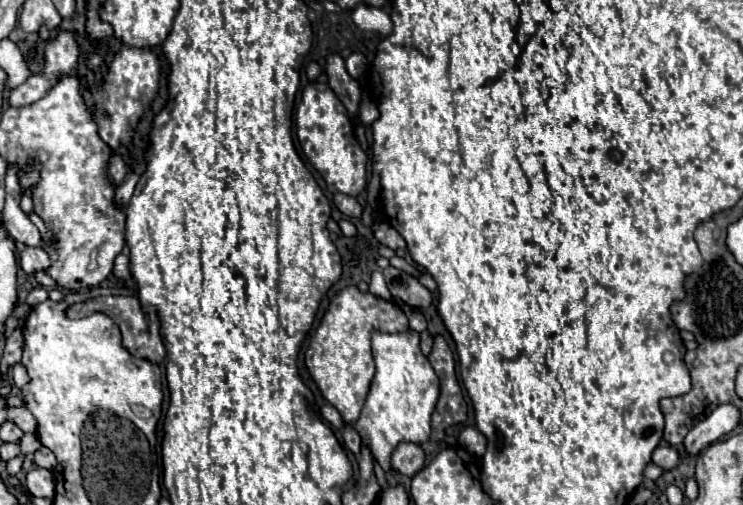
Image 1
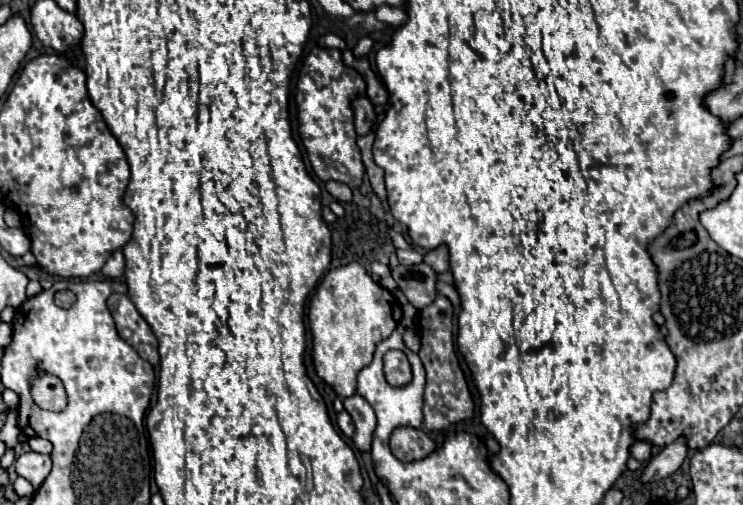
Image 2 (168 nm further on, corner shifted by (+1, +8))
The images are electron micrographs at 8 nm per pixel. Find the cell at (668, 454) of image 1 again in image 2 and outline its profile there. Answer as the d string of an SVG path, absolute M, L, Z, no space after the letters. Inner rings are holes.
M637 440L637 442L633 442L633 444L629 446L629 452L631 452L631 456L633 456L635 460L647 462L647 460L651 458L651 444L647 444L647 442L643 442L643 440Z

